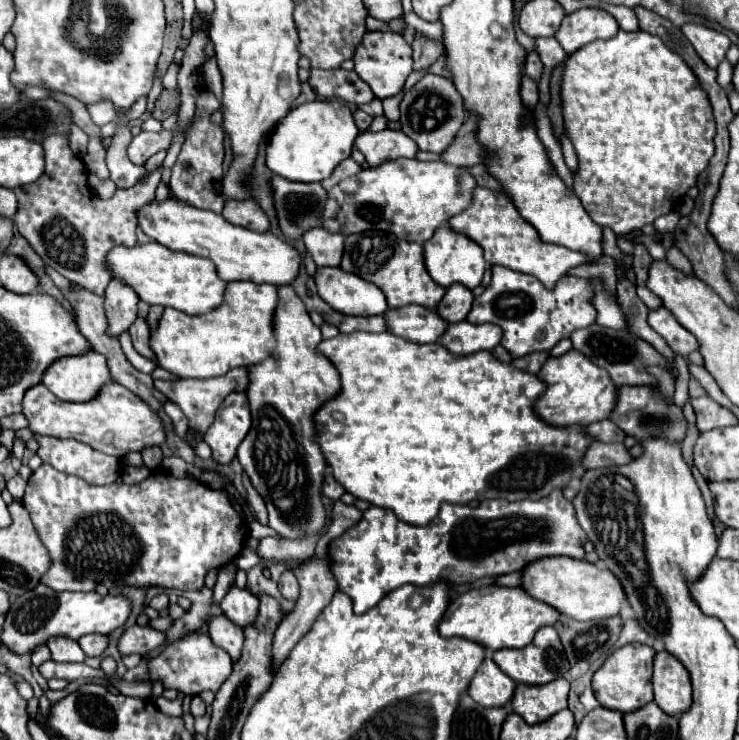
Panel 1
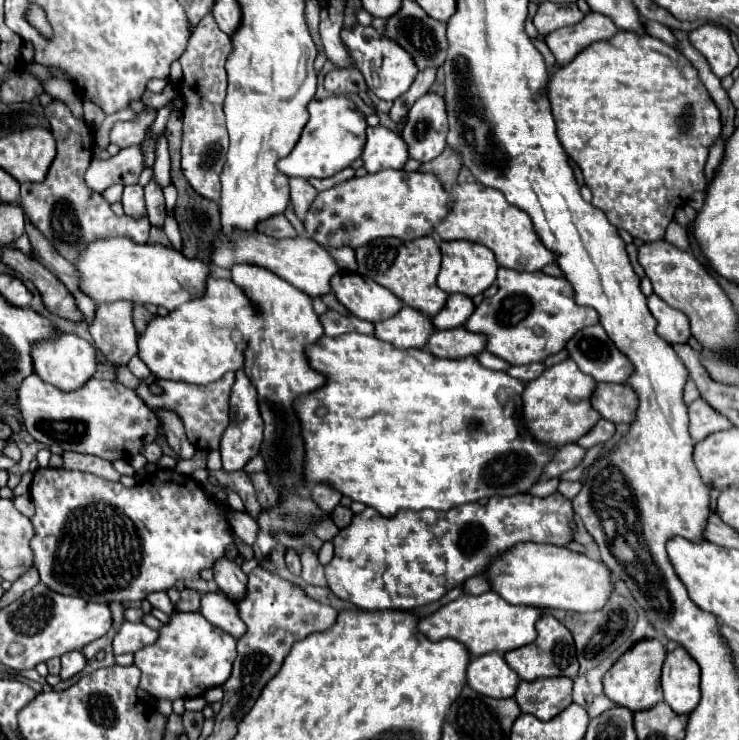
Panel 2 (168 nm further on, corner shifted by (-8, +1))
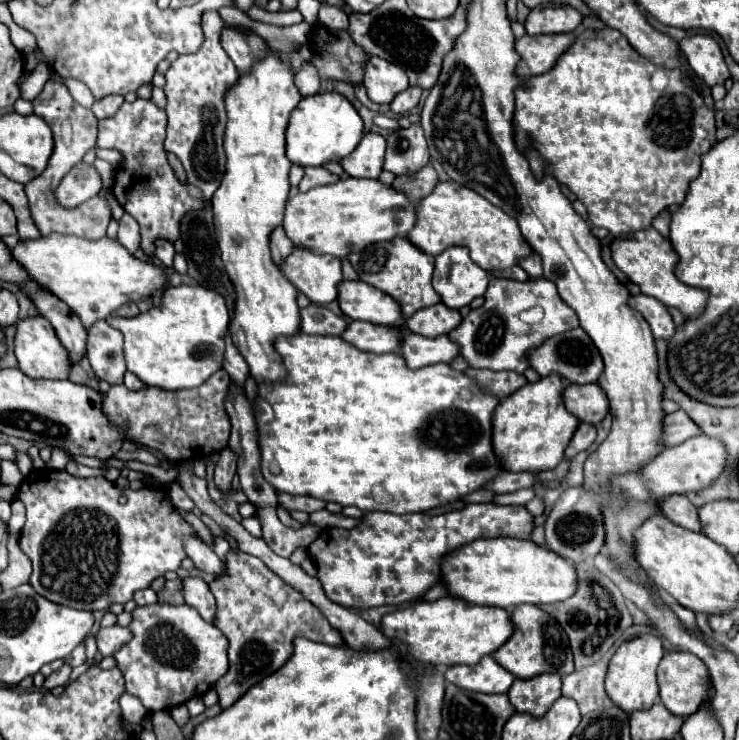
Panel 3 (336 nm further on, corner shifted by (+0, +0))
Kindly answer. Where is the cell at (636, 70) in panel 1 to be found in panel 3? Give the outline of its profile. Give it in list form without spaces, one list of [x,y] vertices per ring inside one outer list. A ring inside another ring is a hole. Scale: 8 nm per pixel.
[[[612,27],[582,29],[576,35],[576,39],[570,45],[570,49],[560,55],[560,59],[556,61],[556,65],[550,71],[546,71],[542,75],[530,77],[522,85],[518,85],[514,93],[516,93],[514,141],[516,141],[516,147],[524,155],[528,155],[530,169],[532,169],[534,177],[536,179],[542,179],[544,175],[550,175],[552,173],[552,177],[558,183],[566,185],[586,205],[590,223],[596,225],[596,227],[608,229],[612,235],[628,235],[628,233],[646,229],[660,211],[664,211],[670,205],[680,205],[684,201],[684,197],[686,197],[686,191],[688,191],[690,181],[696,179],[696,175],[700,173],[700,155],[704,155],[714,145],[714,135],[716,135],[714,111],[704,105],[702,95],[696,89],[692,89],[688,85],[688,81],[682,79],[682,73],[678,69],[656,67],[648,59],[640,57],[640,53],[636,53],[636,49],[632,49],[632,45],[628,45],[628,39],[620,31],[616,31]]]

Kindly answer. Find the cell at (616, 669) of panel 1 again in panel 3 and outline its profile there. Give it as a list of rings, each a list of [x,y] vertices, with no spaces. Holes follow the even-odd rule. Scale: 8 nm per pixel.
[[[640,633],[626,639],[614,657],[610,659],[608,675],[606,675],[606,693],[608,697],[626,713],[648,709],[658,701],[658,683],[656,683],[656,669],[660,659],[664,657],[664,647],[660,635],[654,633]]]

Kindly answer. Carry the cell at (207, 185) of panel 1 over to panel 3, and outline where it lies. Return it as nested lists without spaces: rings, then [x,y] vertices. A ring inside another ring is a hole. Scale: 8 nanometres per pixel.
[[[206,11],[202,17],[202,29],[206,39],[200,51],[194,55],[180,55],[166,71],[164,93],[166,93],[166,113],[168,113],[168,135],[164,141],[164,149],[168,153],[174,153],[182,161],[188,175],[188,183],[202,189],[204,197],[210,199],[214,191],[220,187],[220,181],[226,171],[226,153],[222,143],[224,143],[224,129],[226,129],[228,117],[224,109],[224,93],[228,91],[228,85],[236,83],[238,73],[236,73],[236,67],[232,65],[232,59],[226,55],[226,51],[220,45],[220,33],[224,29],[222,17],[216,11]]]

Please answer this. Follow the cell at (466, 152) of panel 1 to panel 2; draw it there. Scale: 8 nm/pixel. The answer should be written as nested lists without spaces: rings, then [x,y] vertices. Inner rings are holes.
[[[444,148],[444,152],[436,160],[430,160],[428,164],[422,164],[420,172],[432,172],[432,174],[438,176],[438,180],[442,184],[454,186],[462,168],[464,168],[464,164],[460,160],[460,152],[456,152],[452,148]]]

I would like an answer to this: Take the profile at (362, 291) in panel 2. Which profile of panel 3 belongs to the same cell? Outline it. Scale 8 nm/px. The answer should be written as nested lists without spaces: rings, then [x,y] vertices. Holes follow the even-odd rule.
[[[342,281],[338,303],[346,317],[384,327],[404,325],[400,303],[362,281]]]

